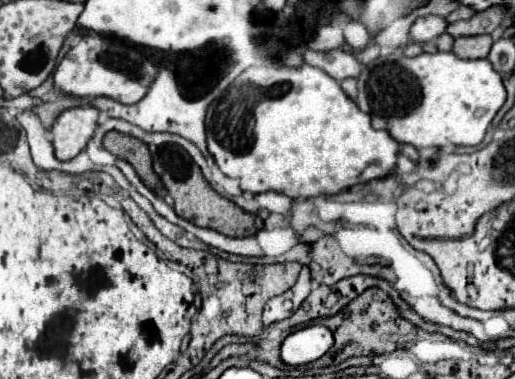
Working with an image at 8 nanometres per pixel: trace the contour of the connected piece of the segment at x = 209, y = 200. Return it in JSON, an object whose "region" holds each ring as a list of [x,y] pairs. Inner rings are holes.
{"region":[[[162,145],[162,147],[158,147],[158,151],[154,153],[154,171],[162,179],[168,193],[172,195],[174,209],[182,219],[188,219],[198,227],[214,229],[214,231],[218,231],[222,235],[228,235],[228,237],[256,235],[256,233],[250,233],[250,231],[258,225],[256,219],[260,219],[260,217],[240,209],[230,199],[218,195],[208,185],[208,181],[204,179],[200,167],[190,159],[190,155],[188,155],[188,151],[184,147],[180,147],[180,145]]]}

